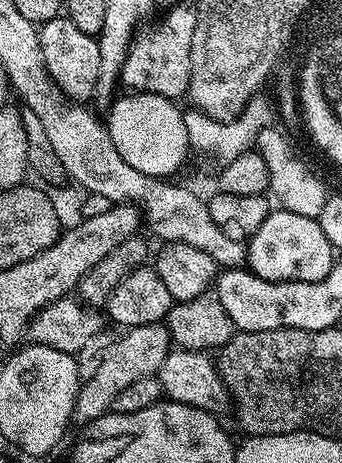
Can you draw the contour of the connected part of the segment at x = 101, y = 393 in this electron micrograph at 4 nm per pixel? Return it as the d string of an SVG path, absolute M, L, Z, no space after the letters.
M166 323L150 324L149 326L137 326L128 328L109 346L109 350L101 358L101 366L90 373L80 383L79 393L75 409L71 415L72 421L79 426L92 424L97 418L101 418L110 409L113 398L130 386L137 378L154 376L165 362L167 353L172 351L173 341L171 333L167 331Z

